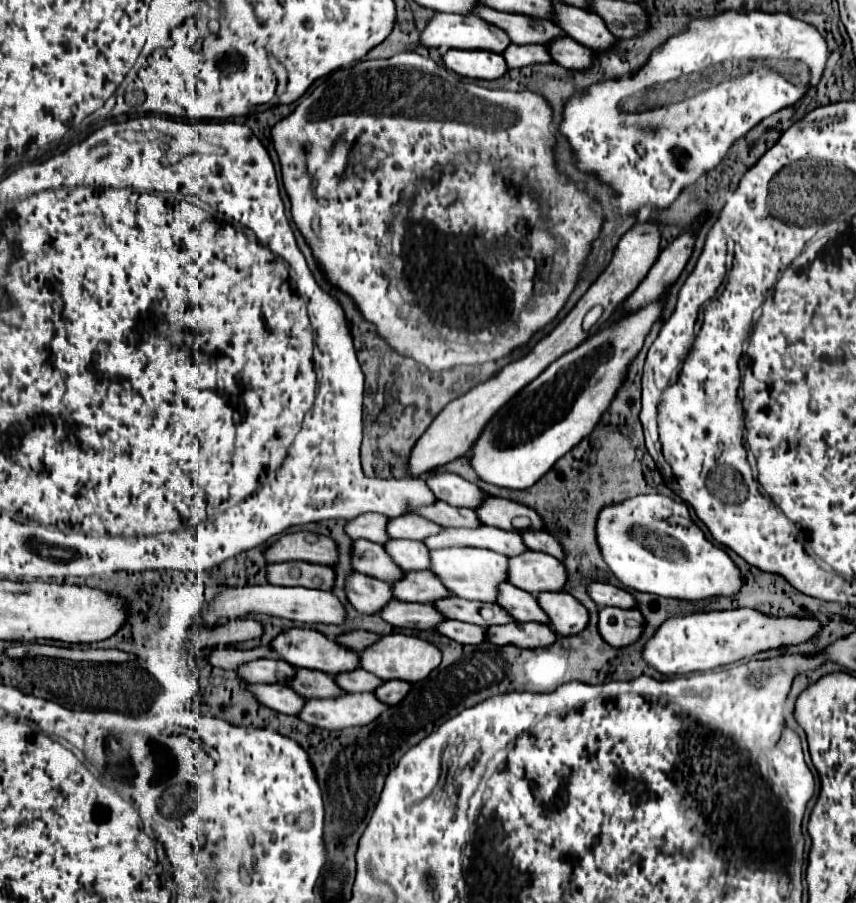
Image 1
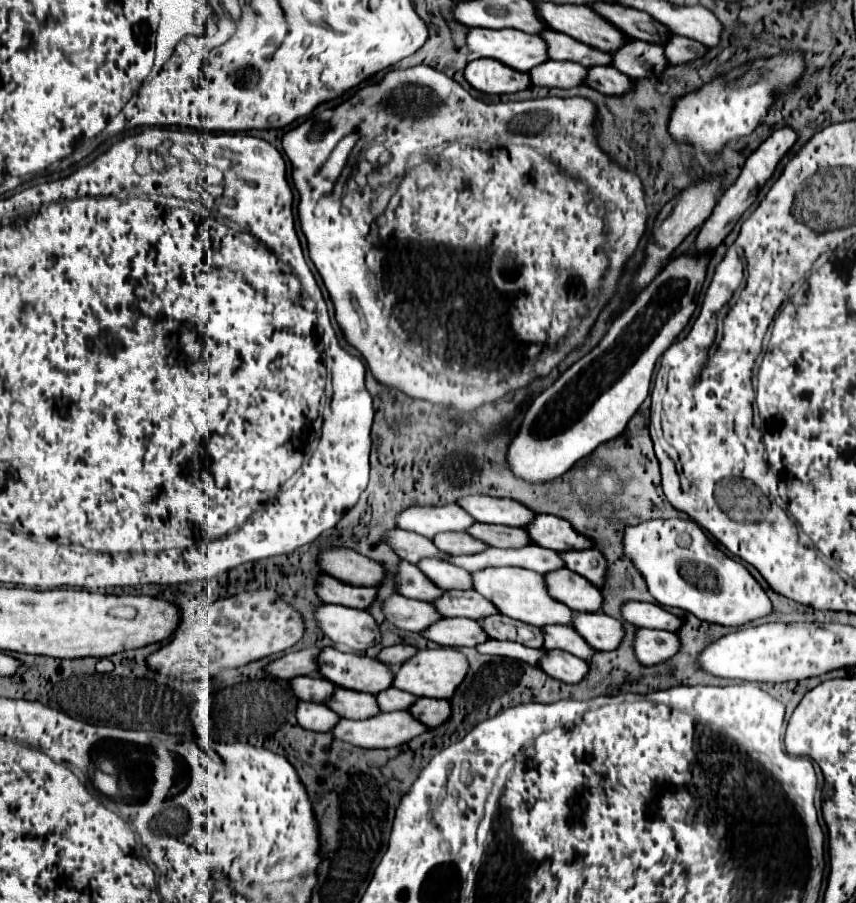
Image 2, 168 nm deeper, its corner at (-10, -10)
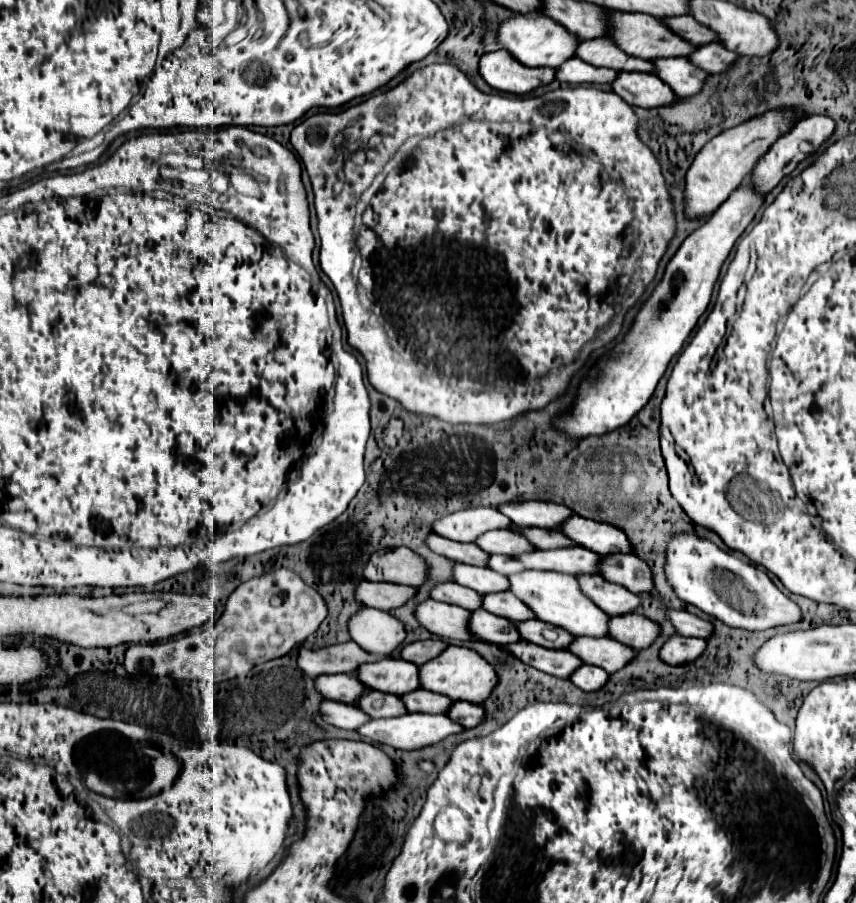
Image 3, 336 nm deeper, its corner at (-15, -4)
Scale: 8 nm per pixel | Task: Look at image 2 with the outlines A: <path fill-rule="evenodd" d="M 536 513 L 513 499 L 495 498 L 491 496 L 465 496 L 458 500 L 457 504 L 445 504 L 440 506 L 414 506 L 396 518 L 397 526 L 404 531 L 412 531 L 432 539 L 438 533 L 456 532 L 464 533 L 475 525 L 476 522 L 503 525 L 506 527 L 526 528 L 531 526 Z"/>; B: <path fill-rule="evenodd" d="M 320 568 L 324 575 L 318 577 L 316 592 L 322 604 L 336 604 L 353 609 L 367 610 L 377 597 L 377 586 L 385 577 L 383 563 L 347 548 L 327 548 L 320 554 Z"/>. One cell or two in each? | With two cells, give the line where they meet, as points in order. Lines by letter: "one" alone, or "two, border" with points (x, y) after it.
A: two, border (457, 504), (462, 506), (475, 522)
B: two, border (324, 574), (331, 574), (351, 585), (374, 586), (376, 588)

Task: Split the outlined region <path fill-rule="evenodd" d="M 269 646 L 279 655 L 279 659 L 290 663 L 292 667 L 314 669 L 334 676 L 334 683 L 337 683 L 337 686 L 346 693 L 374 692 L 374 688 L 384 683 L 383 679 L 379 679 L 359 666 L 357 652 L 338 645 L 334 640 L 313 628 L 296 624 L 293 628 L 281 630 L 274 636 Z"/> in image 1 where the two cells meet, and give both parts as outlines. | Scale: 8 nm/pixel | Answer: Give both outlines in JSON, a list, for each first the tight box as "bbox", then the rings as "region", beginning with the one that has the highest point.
[{"bbox":[269,624,360,676],"region":[[[296,624],[293,628],[281,630],[281,632],[278,632],[278,634],[274,636],[269,646],[271,650],[279,655],[279,659],[290,663],[292,667],[304,667],[306,669],[323,671],[325,674],[332,676],[360,667],[357,652],[338,645],[334,640],[325,637],[323,633],[313,628],[306,628],[302,625]]]},{"bbox":[334,666,384,693],"region":[[[361,666],[352,671],[345,671],[334,675],[334,683],[343,692],[346,693],[362,693],[374,692],[374,688],[384,683],[383,679],[379,679],[375,675],[365,671]]]}]

